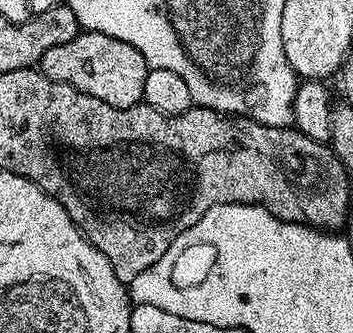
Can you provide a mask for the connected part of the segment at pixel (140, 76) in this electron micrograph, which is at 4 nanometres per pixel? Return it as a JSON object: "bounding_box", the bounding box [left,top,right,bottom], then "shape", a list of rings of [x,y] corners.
{"bounding_box":[39,30,151,109],"shape":[[[87,30],[78,32],[74,38],[67,40],[67,44],[47,48],[41,57],[39,69],[43,76],[71,84],[71,88],[87,92],[87,96],[95,96],[95,100],[103,100],[103,104],[131,109],[144,99],[145,81],[151,68],[143,60],[139,48],[131,48],[131,44],[115,40],[115,36]]]}

